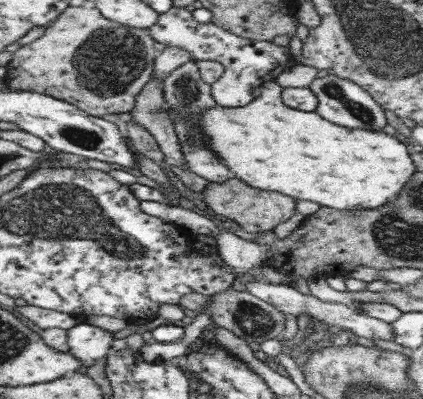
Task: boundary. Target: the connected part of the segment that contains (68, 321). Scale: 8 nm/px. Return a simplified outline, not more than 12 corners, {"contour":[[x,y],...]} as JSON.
{"contour":[[26,304],[16,306],[39,328],[71,329],[83,317]]}

